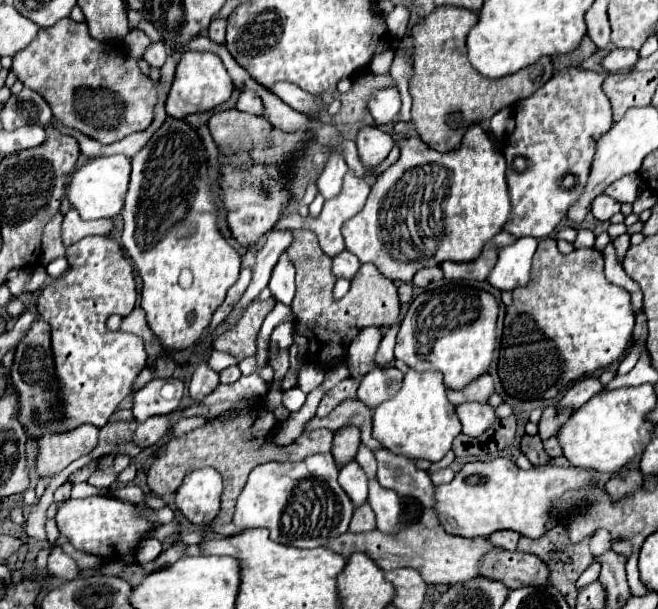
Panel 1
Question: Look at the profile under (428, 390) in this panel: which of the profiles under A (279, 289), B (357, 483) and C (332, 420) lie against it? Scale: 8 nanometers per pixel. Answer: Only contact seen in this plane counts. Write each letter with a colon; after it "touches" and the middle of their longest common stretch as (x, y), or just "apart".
A: apart
B: apart
C: touches (371, 430)

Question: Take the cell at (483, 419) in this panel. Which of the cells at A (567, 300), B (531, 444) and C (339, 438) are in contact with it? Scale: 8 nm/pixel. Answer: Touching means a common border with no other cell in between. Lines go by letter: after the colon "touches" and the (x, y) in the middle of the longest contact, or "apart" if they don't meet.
A: apart
B: apart
C: apart

